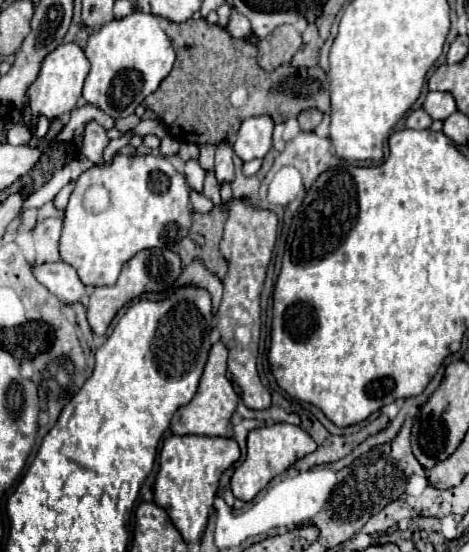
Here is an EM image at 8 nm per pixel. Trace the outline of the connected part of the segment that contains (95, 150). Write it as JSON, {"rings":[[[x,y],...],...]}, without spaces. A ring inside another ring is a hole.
{"rings":[[[90,121],[86,125],[86,131],[84,131],[84,141],[82,141],[82,155],[86,159],[90,159],[94,165],[102,165],[104,163],[104,157],[102,157],[102,151],[106,149],[106,145],[110,143],[108,135],[106,135],[106,129],[102,125],[98,125],[96,121]]]}

